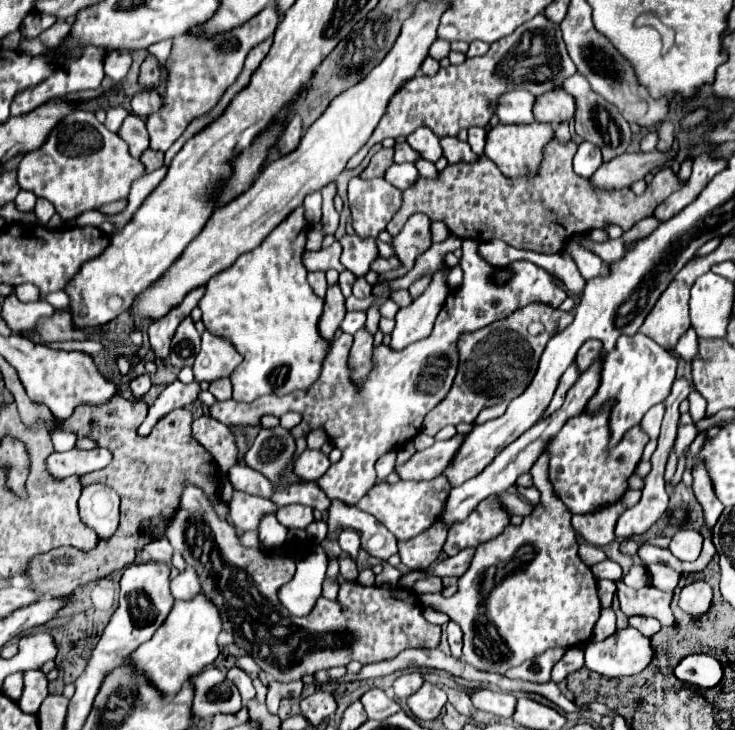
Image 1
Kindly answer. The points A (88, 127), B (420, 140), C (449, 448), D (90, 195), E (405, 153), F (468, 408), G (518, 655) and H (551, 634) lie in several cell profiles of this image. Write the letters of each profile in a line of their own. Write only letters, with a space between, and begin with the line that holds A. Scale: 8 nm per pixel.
A D
B
C
E
F
G H

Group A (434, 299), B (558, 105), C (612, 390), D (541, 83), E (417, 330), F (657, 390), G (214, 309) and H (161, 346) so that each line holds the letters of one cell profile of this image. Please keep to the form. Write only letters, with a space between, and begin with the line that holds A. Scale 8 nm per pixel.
A E
B
C F
D
G
H

